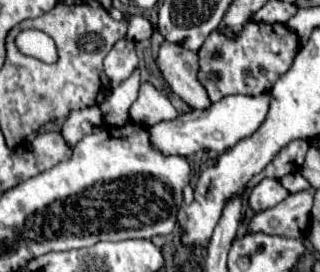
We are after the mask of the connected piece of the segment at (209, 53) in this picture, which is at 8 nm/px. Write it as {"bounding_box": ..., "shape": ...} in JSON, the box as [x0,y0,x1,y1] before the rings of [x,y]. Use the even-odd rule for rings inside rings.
{"bounding_box":[199,22,299,102],"shape":[[[249,22],[243,26],[241,36],[227,36],[219,28],[199,48],[199,82],[207,90],[211,102],[221,100],[229,94],[261,94],[269,90],[281,74],[293,64],[299,52],[297,36],[285,24],[263,24]]]}

